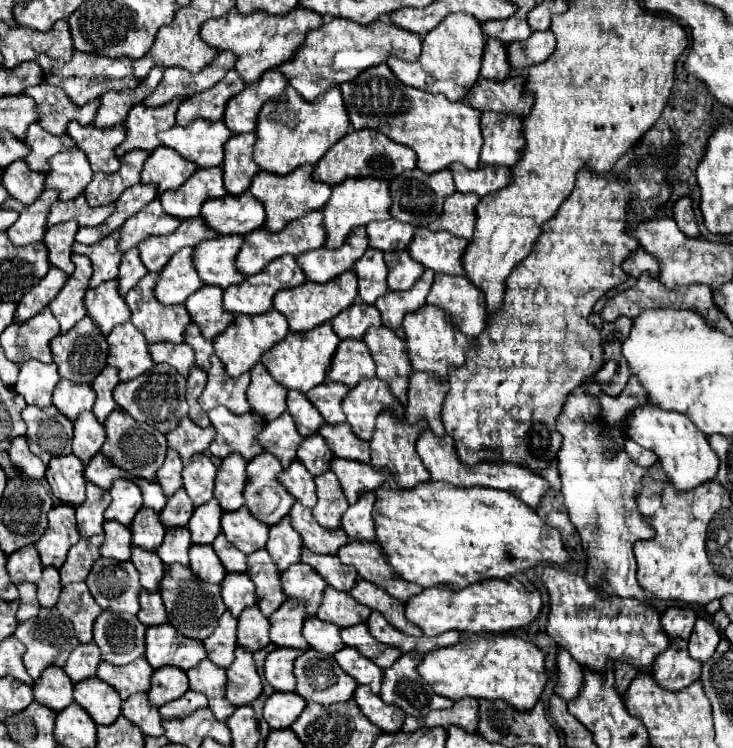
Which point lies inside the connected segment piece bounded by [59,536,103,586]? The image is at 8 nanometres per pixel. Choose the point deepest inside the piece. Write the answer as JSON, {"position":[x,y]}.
{"position":[80,559]}

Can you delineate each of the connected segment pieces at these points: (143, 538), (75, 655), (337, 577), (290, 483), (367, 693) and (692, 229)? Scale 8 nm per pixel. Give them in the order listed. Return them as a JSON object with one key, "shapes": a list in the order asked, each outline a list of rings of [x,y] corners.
{"shapes":[[[[141,508],[131,522],[131,534],[135,546],[153,552],[161,546],[165,528],[163,524],[159,524],[157,512],[151,512],[151,508]]],[[[79,644],[75,648],[75,652],[71,652],[67,664],[65,664],[65,672],[73,682],[81,682],[85,678],[93,678],[97,674],[97,666],[101,662],[99,656],[99,648],[95,648],[95,644]]],[[[303,546],[301,560],[305,564],[309,564],[335,590],[349,592],[351,584],[355,584],[355,580],[357,580],[355,568],[343,564],[335,554],[315,554]]],[[[293,460],[289,468],[285,468],[279,474],[279,482],[307,508],[313,508],[317,504],[317,496],[315,496],[315,484],[313,484],[313,476],[307,472],[307,468],[299,462]]],[[[359,686],[359,688],[355,690],[355,696],[353,696],[353,698],[355,698],[355,702],[359,704],[361,712],[363,712],[369,720],[373,720],[373,724],[377,724],[377,726],[385,724],[385,720],[389,720],[391,714],[397,714],[397,732],[401,730],[403,720],[405,720],[405,712],[403,712],[401,708],[395,708],[395,706],[385,704],[377,694],[373,694],[369,688],[363,688],[363,686]]],[[[679,200],[673,208],[673,218],[677,220],[679,228],[683,234],[687,236],[699,236],[699,228],[697,228],[697,220],[695,220],[695,214],[693,214],[693,208],[687,208],[687,200]]]]}

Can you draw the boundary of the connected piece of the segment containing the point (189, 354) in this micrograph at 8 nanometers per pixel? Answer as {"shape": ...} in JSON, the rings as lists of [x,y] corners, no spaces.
{"shape":[[[149,344],[149,354],[155,364],[169,364],[181,376],[189,376],[189,370],[193,366],[193,348],[189,344]]]}

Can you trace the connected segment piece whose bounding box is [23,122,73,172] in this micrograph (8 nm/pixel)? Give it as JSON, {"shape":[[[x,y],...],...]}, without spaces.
{"shape":[[[31,124],[27,128],[25,144],[29,146],[29,154],[23,158],[27,166],[35,172],[47,172],[47,158],[51,158],[55,152],[67,150],[73,146],[69,136],[51,136],[49,132],[43,132],[39,124]]]}

